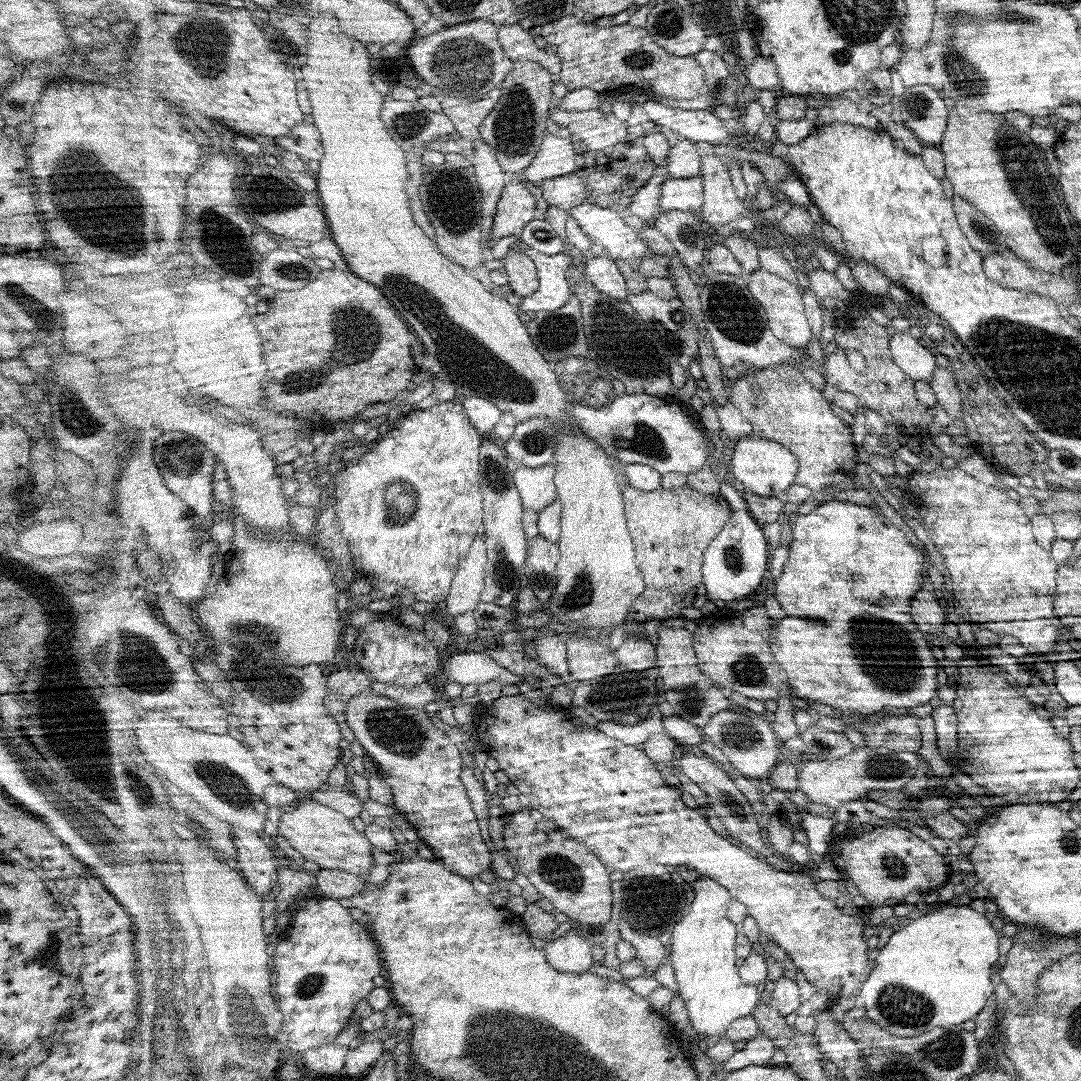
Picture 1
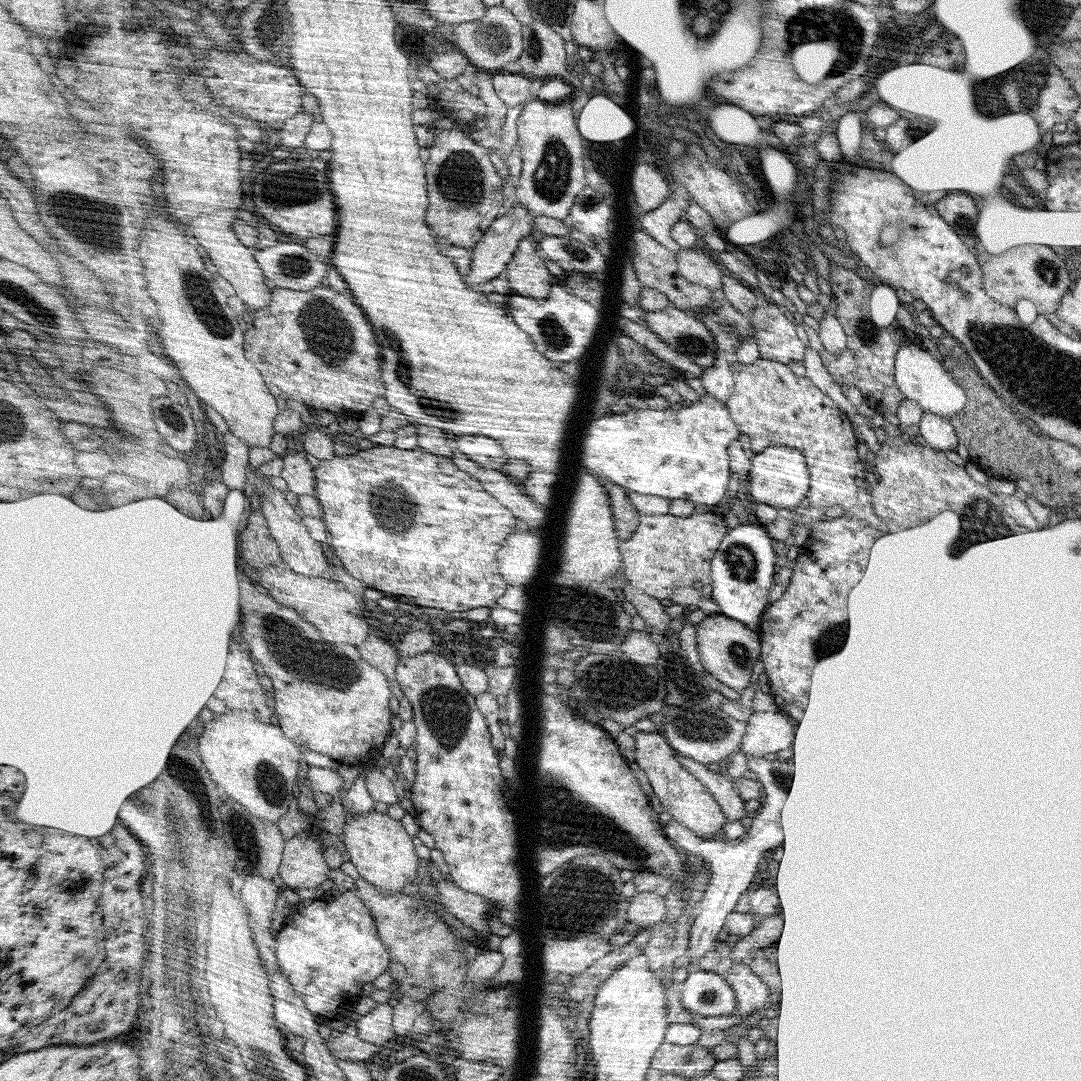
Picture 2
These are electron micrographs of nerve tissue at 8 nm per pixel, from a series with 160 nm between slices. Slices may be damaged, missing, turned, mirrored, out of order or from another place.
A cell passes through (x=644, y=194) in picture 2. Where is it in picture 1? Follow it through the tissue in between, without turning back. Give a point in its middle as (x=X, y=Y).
(x=684, y=160)

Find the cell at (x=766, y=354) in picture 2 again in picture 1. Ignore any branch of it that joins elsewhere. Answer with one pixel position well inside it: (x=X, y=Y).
(x=786, y=308)

